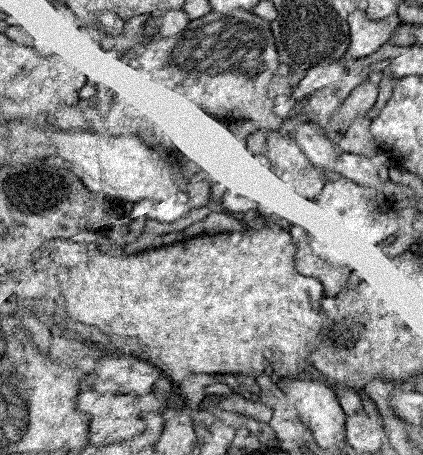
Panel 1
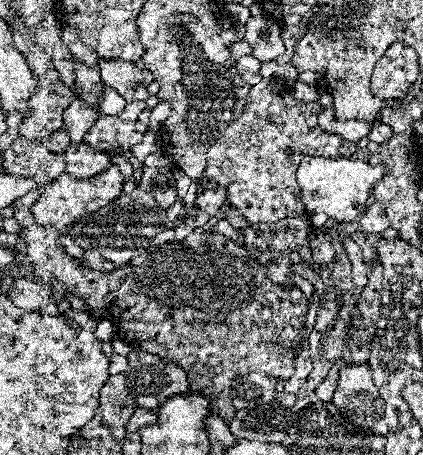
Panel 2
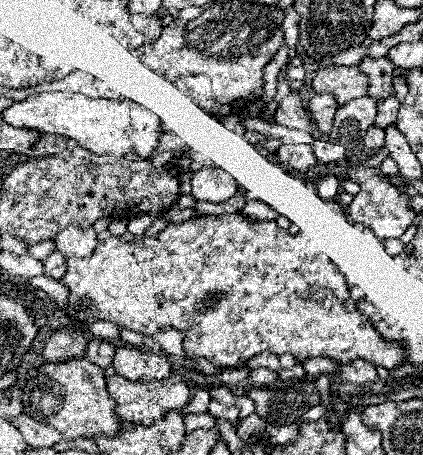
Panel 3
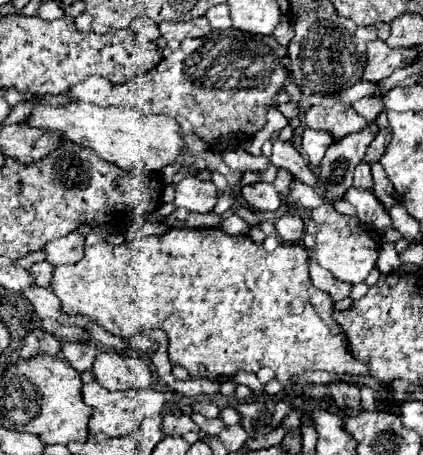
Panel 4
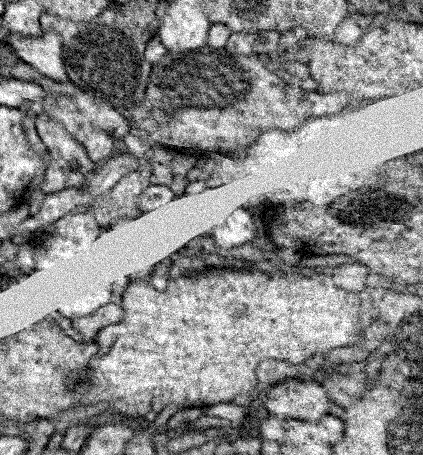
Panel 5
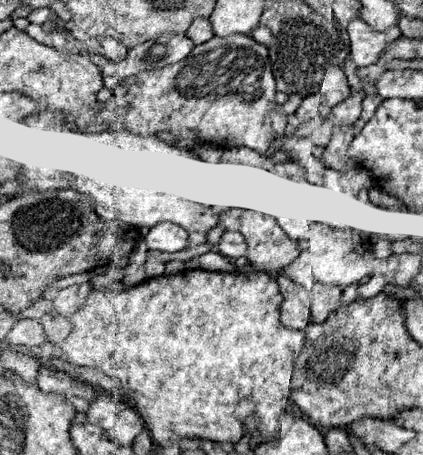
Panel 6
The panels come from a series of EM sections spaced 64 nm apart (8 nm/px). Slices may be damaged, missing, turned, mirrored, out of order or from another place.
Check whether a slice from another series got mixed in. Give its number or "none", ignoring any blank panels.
2

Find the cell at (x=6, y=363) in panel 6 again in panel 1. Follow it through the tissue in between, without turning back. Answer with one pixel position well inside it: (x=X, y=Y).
(x=40, y=335)

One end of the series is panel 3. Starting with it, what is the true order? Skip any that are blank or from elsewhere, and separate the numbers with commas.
3, 4, 5, 1, 6

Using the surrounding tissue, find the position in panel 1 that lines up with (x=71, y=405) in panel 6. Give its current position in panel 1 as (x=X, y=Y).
(x=81, y=368)

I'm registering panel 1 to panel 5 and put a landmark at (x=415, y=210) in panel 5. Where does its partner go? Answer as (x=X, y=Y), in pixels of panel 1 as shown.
(x=0, y=186)

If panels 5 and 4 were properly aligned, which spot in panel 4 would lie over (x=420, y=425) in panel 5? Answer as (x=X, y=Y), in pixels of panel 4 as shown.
(x=9, y=381)

